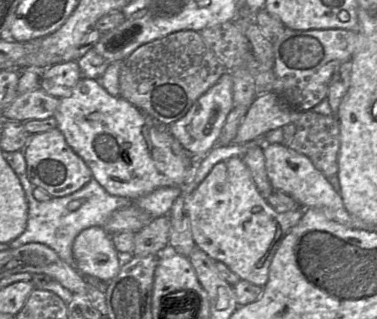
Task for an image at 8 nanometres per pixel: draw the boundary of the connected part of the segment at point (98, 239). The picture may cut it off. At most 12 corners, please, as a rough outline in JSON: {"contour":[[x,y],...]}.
{"contour":[[102,227],[81,231],[72,246],[83,276],[111,281],[123,257]]}

